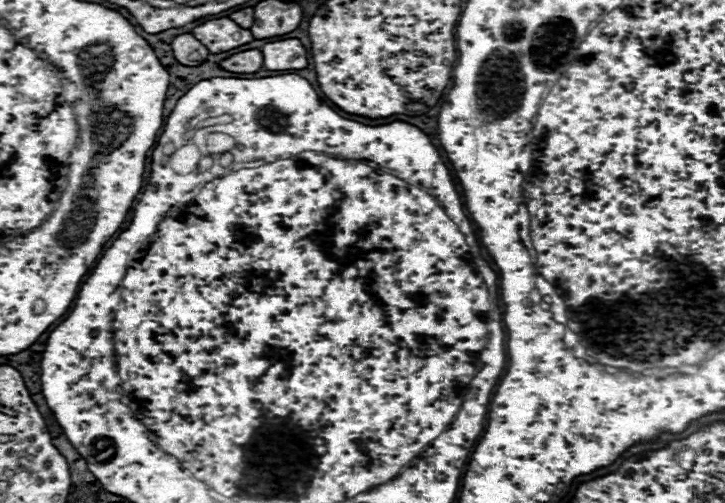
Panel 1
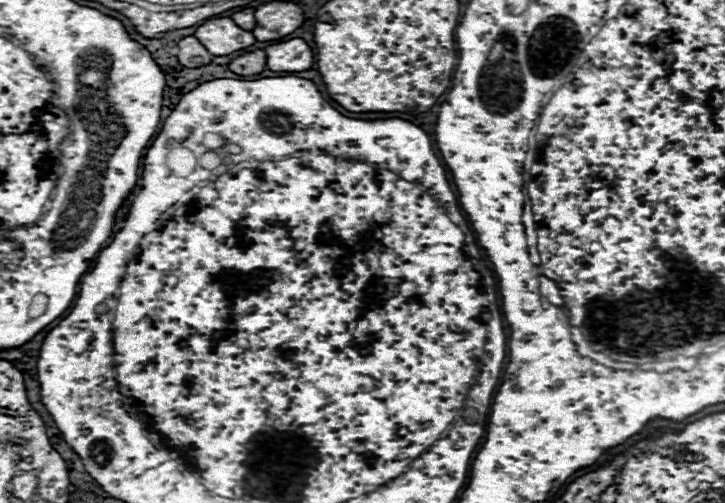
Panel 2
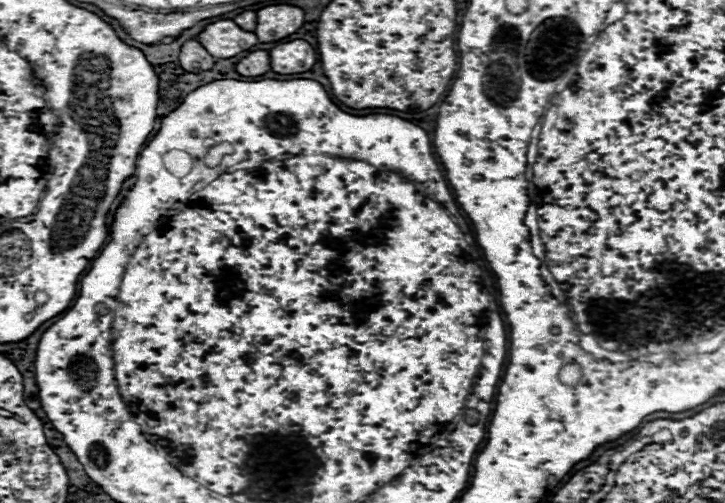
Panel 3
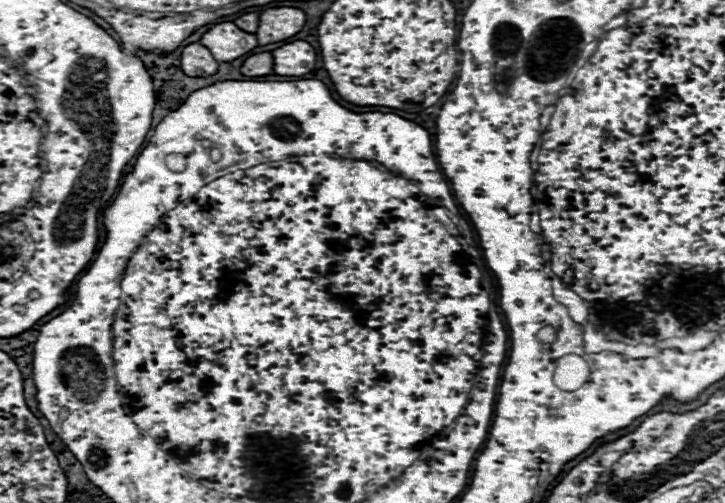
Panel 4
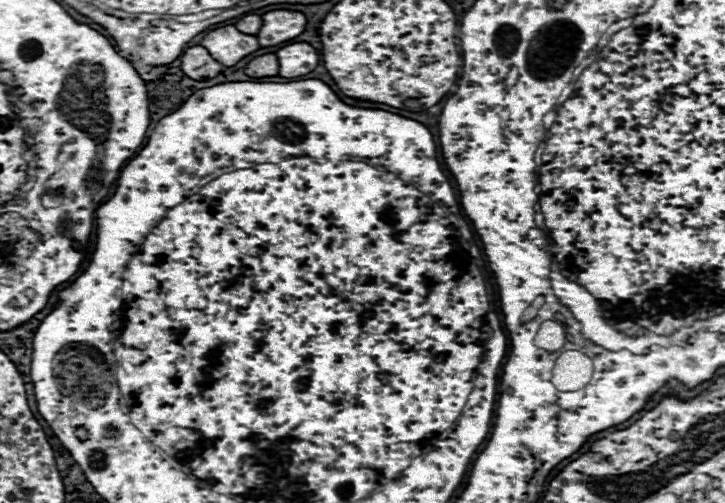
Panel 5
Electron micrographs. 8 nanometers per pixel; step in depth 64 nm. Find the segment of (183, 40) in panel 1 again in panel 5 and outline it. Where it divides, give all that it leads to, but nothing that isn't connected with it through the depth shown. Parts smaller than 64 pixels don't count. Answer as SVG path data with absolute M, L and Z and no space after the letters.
M192 46L182 54L182 72L192 80L208 80L222 72L222 64L204 46Z

